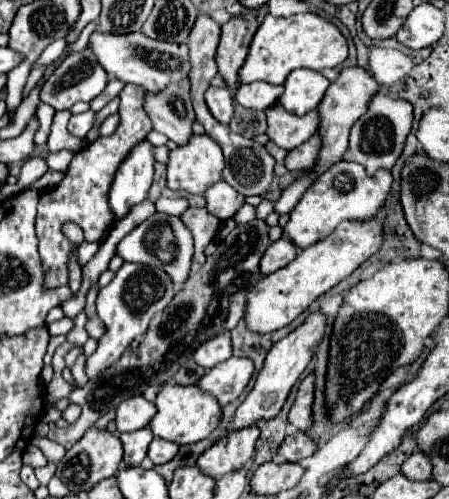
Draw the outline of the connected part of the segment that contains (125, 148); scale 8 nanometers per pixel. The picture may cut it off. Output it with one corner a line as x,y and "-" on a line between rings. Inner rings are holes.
125,84
125,88
121,90
119,96
121,96
121,106
119,106
121,122
119,122
115,134
107,136
107,138
97,138
95,142
85,146
81,152
77,152
75,164
69,166
65,178
51,192
39,196
37,207
38,250
43,258
45,276
47,276
45,286
49,286
49,288
68,284
68,261
73,252
73,244
66,236
63,236
61,226
67,220
71,220
83,228
85,240
89,240
89,242
103,240
105,232
109,230
109,226
115,220
107,194
109,194
113,176
117,172
117,166
131,152
131,148
151,132
151,120
145,112
145,100
147,100
149,92
145,92
145,88
141,88
137,84

